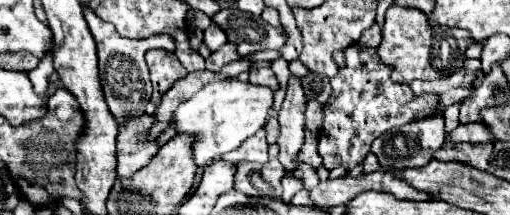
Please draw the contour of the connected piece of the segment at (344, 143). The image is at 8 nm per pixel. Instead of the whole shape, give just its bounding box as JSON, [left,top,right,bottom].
[319,46,441,170]

